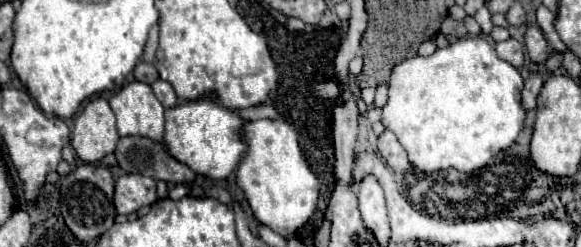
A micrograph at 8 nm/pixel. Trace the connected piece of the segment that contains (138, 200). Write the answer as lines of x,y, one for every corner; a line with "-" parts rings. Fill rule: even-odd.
139,173
121,175
115,183
115,209
121,215
135,213
143,205
151,205
157,201
155,181
151,177
143,177

